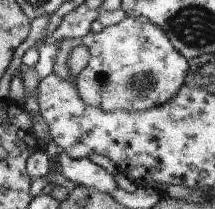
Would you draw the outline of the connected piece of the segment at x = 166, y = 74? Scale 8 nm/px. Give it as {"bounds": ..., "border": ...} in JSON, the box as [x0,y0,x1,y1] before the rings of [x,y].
{"bounds":[52,17,188,112],"border":[[[142,17],[122,18],[118,24],[106,26],[98,34],[89,31],[81,38],[62,39],[56,50],[52,74],[68,80],[71,75],[66,58],[79,44],[86,46],[90,56],[86,67],[74,77],[74,88],[84,104],[100,108],[102,112],[142,112],[166,104],[188,77],[187,61],[168,42],[162,29]]]}

